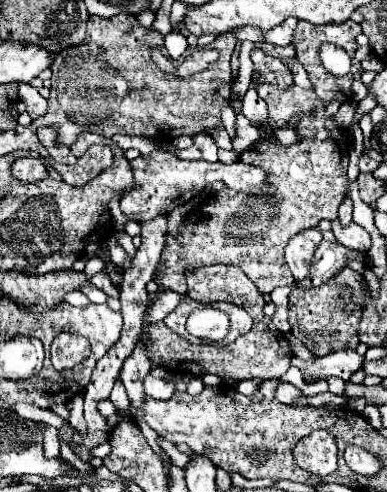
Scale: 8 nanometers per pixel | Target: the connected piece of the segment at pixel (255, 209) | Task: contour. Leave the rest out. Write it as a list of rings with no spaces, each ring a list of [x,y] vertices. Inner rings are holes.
[[[260,84],[258,96],[268,106],[268,126],[262,142],[252,144],[246,152],[242,152],[242,160],[252,166],[260,166],[270,176],[270,182],[266,182],[264,188],[254,188],[254,192],[214,192],[204,202],[200,202],[196,208],[190,210],[190,214],[182,220],[178,228],[178,236],[174,238],[170,232],[166,232],[166,246],[162,250],[162,264],[166,268],[156,268],[156,272],[162,272],[162,276],[154,274],[154,282],[166,290],[186,294],[186,268],[198,268],[208,264],[230,264],[238,266],[246,272],[246,276],[256,284],[260,294],[270,294],[278,286],[290,286],[294,282],[294,276],[284,260],[284,248],[288,240],[298,234],[300,230],[314,228],[320,220],[336,220],[338,218],[338,206],[346,196],[348,190],[348,152],[350,152],[350,136],[348,130],[340,128],[334,118],[328,118],[324,114],[326,104],[318,100],[318,96],[312,90],[304,90],[298,86],[292,86],[288,90],[278,90],[270,84]],[[292,118],[298,118],[298,124],[290,124]],[[276,128],[294,128],[298,132],[298,144],[282,146],[274,140]]]

